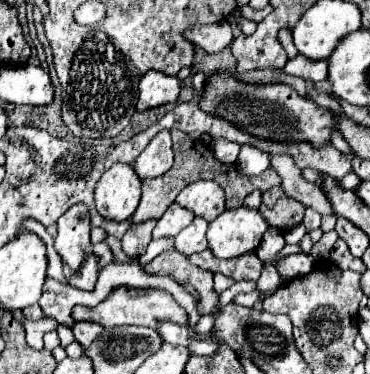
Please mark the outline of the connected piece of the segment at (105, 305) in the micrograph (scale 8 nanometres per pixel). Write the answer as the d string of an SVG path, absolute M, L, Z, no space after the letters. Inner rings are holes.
M119 288L113 290L107 300L103 300L99 306L95 308L85 308L85 306L75 306L73 312L77 310L77 320L85 320L85 312L87 312L87 320L89 322L97 322L103 328L113 328L113 326L123 326L123 324L135 324L135 326L149 326L149 328L157 328L157 322L173 322L179 326L187 326L189 318L187 312L175 302L175 298L165 292L165 290L151 290L145 296L139 296L135 290L127 290L127 288Z

